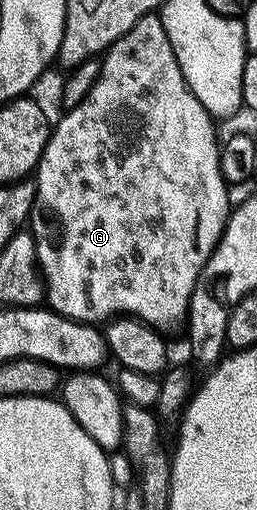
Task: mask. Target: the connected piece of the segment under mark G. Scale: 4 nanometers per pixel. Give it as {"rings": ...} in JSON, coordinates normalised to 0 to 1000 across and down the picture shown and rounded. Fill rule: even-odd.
{"rings":[[[619,31],[553,37],[521,53],[521,61],[506,61],[506,69],[444,84],[444,92],[401,114],[397,147],[381,163],[366,163],[366,178],[350,178],[350,186],[335,186],[335,194],[296,214],[268,214],[245,225],[253,229],[233,239],[214,239],[202,271],[191,273],[156,327],[132,341],[140,408],[125,414],[117,435],[117,455],[140,473],[156,531],[179,561],[183,604],[276,629],[311,629],[323,637],[416,633],[455,622],[521,622],[626,649],[685,645],[696,637],[704,643],[735,616],[759,559],[805,512],[868,469],[895,420],[895,365],[872,355],[856,333],[864,284],[852,275],[840,278],[844,239],[802,218],[802,210],[786,210],[755,178],[739,178],[708,147],[693,108],[677,92],[661,92],[661,69],[646,69],[646,53]]]}

